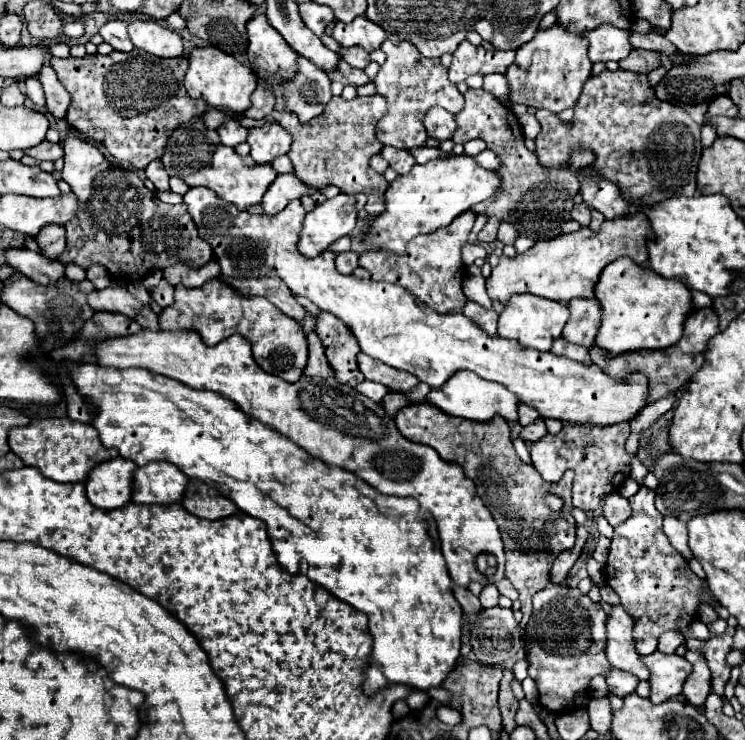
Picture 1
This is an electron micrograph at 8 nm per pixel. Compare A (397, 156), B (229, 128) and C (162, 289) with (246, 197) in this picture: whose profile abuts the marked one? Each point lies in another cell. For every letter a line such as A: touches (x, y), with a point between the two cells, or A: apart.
A: apart
B: touches (222, 141)
C: apart

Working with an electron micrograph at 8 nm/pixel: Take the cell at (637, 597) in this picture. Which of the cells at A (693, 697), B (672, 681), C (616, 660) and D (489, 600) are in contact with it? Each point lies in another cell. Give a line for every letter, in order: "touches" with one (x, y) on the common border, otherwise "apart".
A: touches (707, 665)
B: touches (649, 654)
C: touches (632, 629)
D: apart

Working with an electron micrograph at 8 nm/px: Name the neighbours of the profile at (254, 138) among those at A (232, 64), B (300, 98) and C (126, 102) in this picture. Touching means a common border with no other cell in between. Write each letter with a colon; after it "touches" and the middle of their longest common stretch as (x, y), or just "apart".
A: apart
B: apart
C: apart

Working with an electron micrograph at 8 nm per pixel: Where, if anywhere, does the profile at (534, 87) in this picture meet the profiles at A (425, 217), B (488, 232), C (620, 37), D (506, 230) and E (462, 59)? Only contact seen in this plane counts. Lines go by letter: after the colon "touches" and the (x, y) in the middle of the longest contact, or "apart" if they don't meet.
A: apart
B: apart
C: touches (587, 48)
D: apart
E: touches (512, 63)

